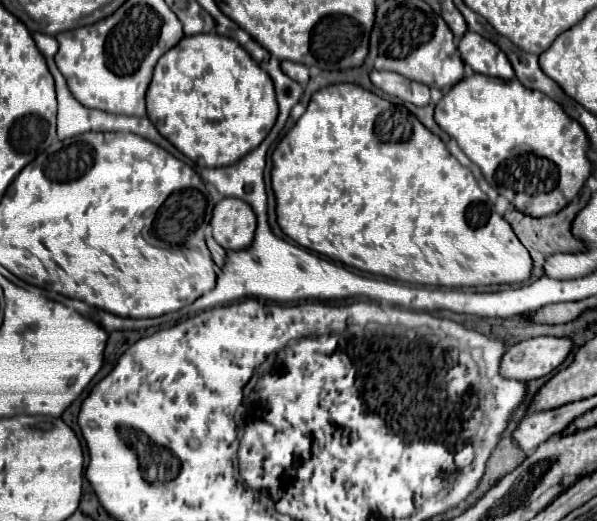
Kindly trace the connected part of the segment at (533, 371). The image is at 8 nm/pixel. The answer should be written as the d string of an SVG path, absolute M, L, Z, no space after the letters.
M536 337L520 341L506 349L500 363L500 375L516 381L532 381L552 373L570 353L572 341L562 337Z

